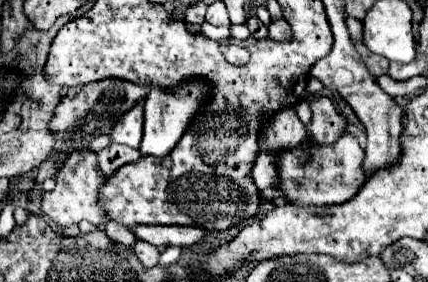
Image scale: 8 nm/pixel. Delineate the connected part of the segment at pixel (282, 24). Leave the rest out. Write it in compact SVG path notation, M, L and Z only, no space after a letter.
M272 17L268 33L274 41L290 41L290 25L284 17Z

